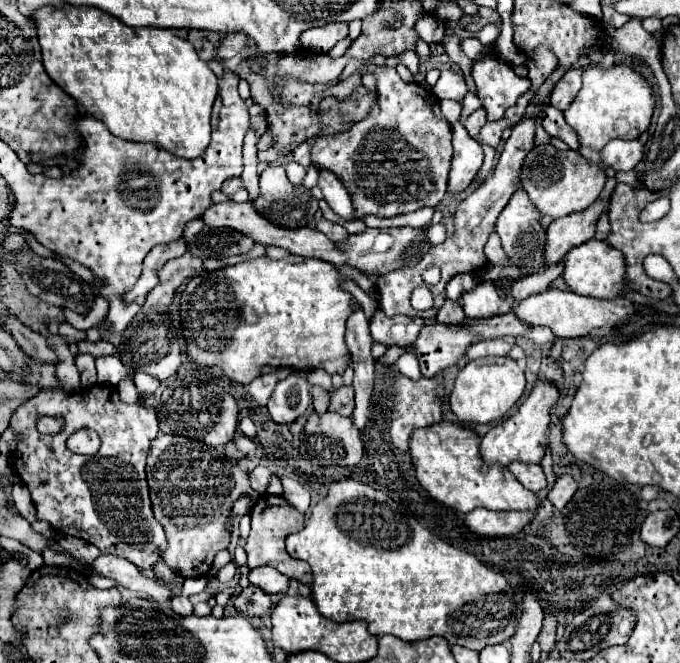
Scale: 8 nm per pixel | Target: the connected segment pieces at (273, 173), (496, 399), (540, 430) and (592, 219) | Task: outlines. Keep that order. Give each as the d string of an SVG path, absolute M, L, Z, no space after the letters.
M269 165L259 179L259 185L261 185L261 195L259 195L259 199L253 201L253 205L267 221L271 221L279 227L297 229L297 227L309 225L309 221L315 217L315 213L319 209L317 199L313 197L311 189L305 189L303 185L293 185L287 179L287 173L281 165Z
M481 357L459 369L449 397L451 411L461 423L491 423L509 413L525 389L525 375L511 357Z
M535 381L531 395L519 405L519 409L493 427L481 441L481 455L485 463L501 463L509 465L513 461L523 463L541 463L547 449L547 429L549 429L549 411L559 399L559 389L551 381Z
M597 199L585 211L555 219L547 227L547 245L545 245L547 265L559 263L571 247L583 245L585 241L593 239L595 225L603 211L609 211L609 199Z

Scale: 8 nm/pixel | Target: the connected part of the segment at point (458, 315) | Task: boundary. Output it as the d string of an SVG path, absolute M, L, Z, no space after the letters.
M445 299L443 307L441 307L439 313L437 313L437 321L439 321L439 323L461 325L461 323L465 323L465 311L461 309L459 303L455 303L455 301L451 301L451 299Z

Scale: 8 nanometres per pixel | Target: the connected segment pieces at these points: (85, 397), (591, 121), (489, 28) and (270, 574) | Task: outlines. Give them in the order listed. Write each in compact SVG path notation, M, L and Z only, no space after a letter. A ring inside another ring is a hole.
M95 385L91 389L71 391L71 393L63 389L55 389L55 391L45 389L45 391L39 391L33 399L23 403L13 413L9 427L17 433L17 449L11 461L21 481L31 491L37 519L47 521L61 535L79 537L95 545L101 553L113 553L117 557L131 561L141 569L153 569L153 565L161 561L161 553L167 549L167 537L161 523L153 517L149 487L145 479L145 457L151 445L151 439L155 439L159 431L155 411L145 409L139 403L133 403L133 405L121 403L115 387ZM43 415L53 415L53 417L63 415L65 429L57 435L41 435L35 423ZM83 427L95 429L101 437L101 449L95 455L77 455L77 453L71 453L65 445L67 437Z
M625 63L609 69L587 65L583 69L583 87L571 107L565 111L567 123L577 131L579 143L593 149L603 149L611 139L637 139L651 125L655 97L651 83Z
M485 25L479 33L477 33L477 39L483 43L483 45L493 45L497 41L497 35L499 31L495 29L495 25Z
M273 567L251 569L249 583L255 585L255 587L261 587L265 593L271 593L271 595L285 593L287 587L289 587L289 579L283 573L279 573L277 569L273 569Z

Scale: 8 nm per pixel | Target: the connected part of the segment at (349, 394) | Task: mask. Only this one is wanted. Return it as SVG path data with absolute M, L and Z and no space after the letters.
M341 387L339 391L331 393L331 405L329 411L341 413L345 417L351 417L355 409L355 401L353 401L353 387Z

